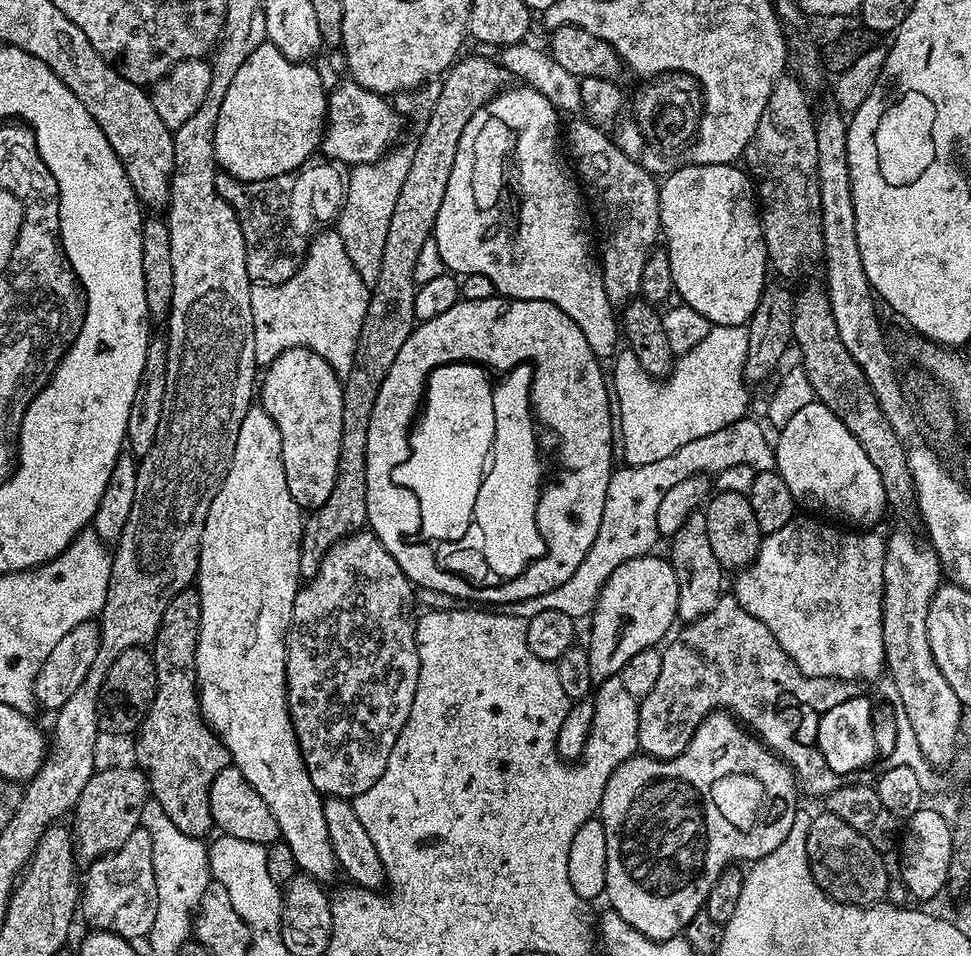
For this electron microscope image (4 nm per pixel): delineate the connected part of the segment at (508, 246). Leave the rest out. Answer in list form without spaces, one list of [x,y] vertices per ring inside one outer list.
[[[522,86],[522,89],[516,90],[510,94],[502,96],[495,95],[484,107],[478,109],[474,114],[474,118],[470,118],[470,122],[466,122],[466,130],[462,130],[462,138],[456,147],[454,154],[454,166],[450,170],[450,178],[446,182],[446,192],[442,198],[442,202],[438,206],[438,216],[436,218],[436,226],[434,229],[434,244],[436,240],[436,252],[440,255],[440,260],[445,264],[447,271],[452,274],[459,274],[461,277],[482,274],[490,278],[495,291],[499,295],[510,300],[545,300],[554,306],[558,306],[558,310],[562,310],[570,318],[574,318],[574,322],[578,326],[578,330],[582,330],[582,334],[586,334],[586,342],[590,342],[590,350],[594,350],[597,358],[615,357],[618,351],[616,345],[616,336],[618,340],[618,322],[616,326],[615,320],[612,318],[614,306],[609,303],[604,290],[604,278],[600,275],[600,269],[597,261],[588,253],[588,244],[584,241],[584,236],[580,233],[580,204],[582,208],[582,189],[574,179],[573,173],[570,171],[569,165],[560,161],[560,152],[562,156],[562,140],[556,135],[561,135],[562,128],[556,125],[556,117],[558,112],[556,108],[544,97],[529,86]]]

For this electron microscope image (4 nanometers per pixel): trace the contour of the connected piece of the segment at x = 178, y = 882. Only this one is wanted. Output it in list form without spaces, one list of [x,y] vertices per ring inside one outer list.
[[[154,798],[146,800],[139,823],[150,834],[156,890],[168,890],[168,906],[176,906],[172,910],[176,912],[176,922],[186,922],[186,930],[194,930],[190,910],[200,907],[200,899],[210,879],[208,844],[199,836],[191,836],[178,830],[178,826],[174,826],[174,822],[166,818],[166,810],[162,810],[162,806]]]

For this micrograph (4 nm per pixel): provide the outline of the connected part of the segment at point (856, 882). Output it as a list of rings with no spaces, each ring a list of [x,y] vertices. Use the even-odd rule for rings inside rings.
[[[821,811],[821,816],[812,816],[808,822],[805,854],[812,880],[824,891],[825,896],[840,904],[872,906],[888,892],[888,872],[884,869],[885,857],[876,851],[871,842],[852,826],[846,826],[842,818],[832,812]]]

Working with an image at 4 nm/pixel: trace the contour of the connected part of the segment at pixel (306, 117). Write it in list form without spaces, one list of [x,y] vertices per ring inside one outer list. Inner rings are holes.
[[[265,42],[259,44],[257,48],[250,54],[250,58],[246,58],[246,62],[242,62],[242,70],[238,70],[238,75],[234,77],[234,82],[230,82],[230,90],[226,90],[226,98],[222,98],[222,110],[218,110],[218,122],[214,130],[214,150],[216,151],[216,163],[225,172],[229,172],[235,180],[265,180],[266,178],[274,178],[281,176],[287,172],[292,172],[296,168],[300,168],[303,164],[307,164],[313,159],[312,152],[321,147],[322,137],[324,134],[324,126],[328,115],[328,97],[326,95],[326,87],[324,88],[324,80],[320,77],[320,72],[316,68],[311,68],[308,62],[293,62],[283,55],[272,43]]]

